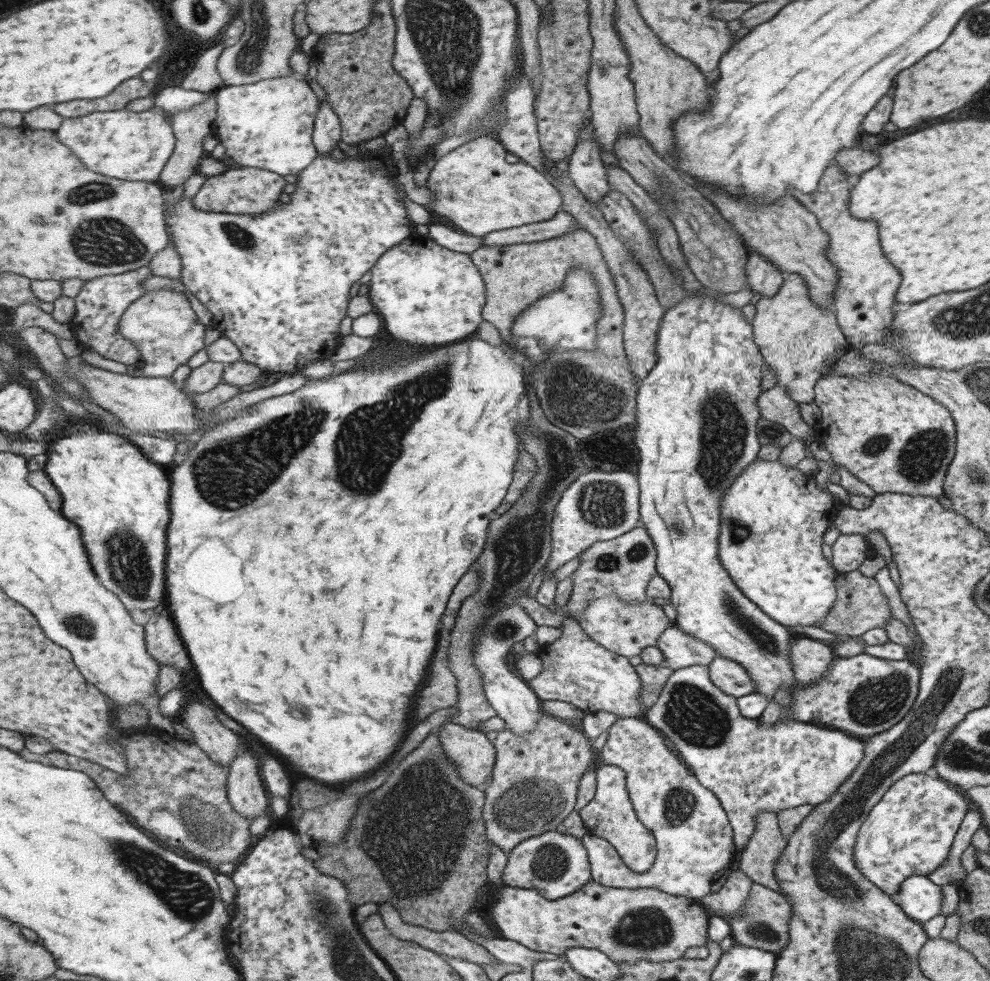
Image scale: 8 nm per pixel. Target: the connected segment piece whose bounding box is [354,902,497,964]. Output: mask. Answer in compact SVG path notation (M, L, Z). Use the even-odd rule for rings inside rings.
M364 903L355 907L355 918L359 924L372 914L379 912L383 920L386 922L388 929L399 938L412 940L421 944L421 946L427 947L429 950L435 951L439 956L449 955L452 957L467 959L469 962L474 962L477 964L495 964L497 963L497 958L489 953L484 946L475 944L466 938L463 934L459 933L458 930L449 930L443 932L437 932L434 930L429 930L423 926L409 925L408 923L401 920L401 914L395 909L391 903Z

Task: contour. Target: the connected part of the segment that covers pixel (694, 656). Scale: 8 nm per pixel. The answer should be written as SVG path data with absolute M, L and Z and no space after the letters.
M670 624L659 635L655 646L665 657L667 667L672 671L693 665L708 665L716 657L715 651L705 643L689 637Z

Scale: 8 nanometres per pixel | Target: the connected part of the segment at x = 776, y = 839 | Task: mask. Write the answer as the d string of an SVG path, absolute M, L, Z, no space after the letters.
M760 812L754 818L754 829L741 848L737 870L744 871L753 883L782 894L772 868L786 845L787 838L780 833L776 813Z

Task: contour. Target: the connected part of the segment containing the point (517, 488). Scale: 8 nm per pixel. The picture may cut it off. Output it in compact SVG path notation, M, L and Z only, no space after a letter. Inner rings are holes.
M523 447L520 448L520 453L522 456L520 456L520 460L518 460L518 464L516 464L514 482L512 482L507 492L507 497L503 500L501 507L495 511L500 516L505 515L507 511L515 508L515 504L523 497L523 492L528 488L528 484L530 484L536 472L534 458L531 458L531 454Z

